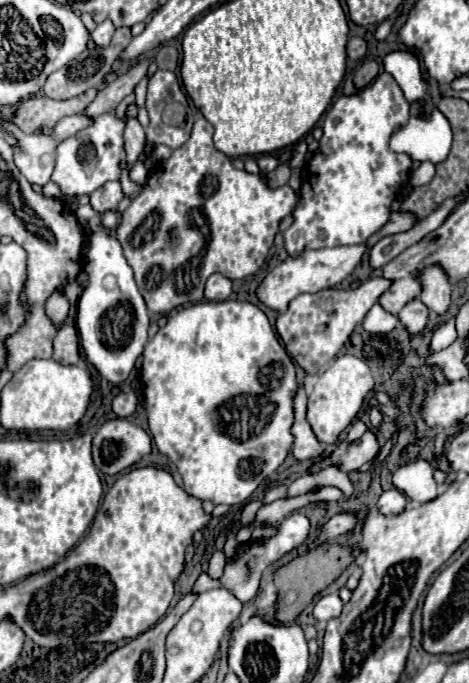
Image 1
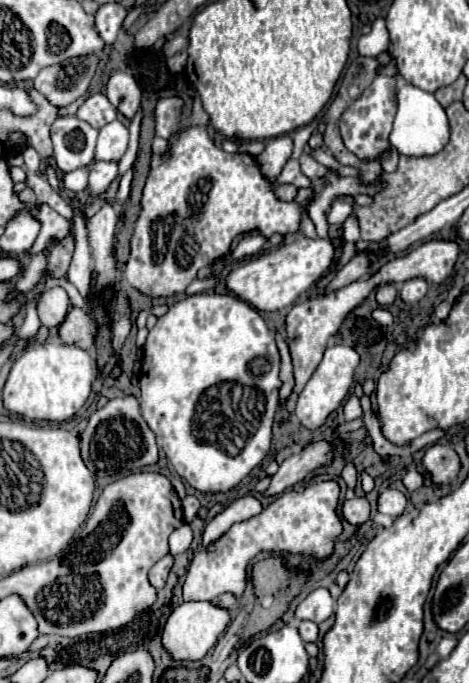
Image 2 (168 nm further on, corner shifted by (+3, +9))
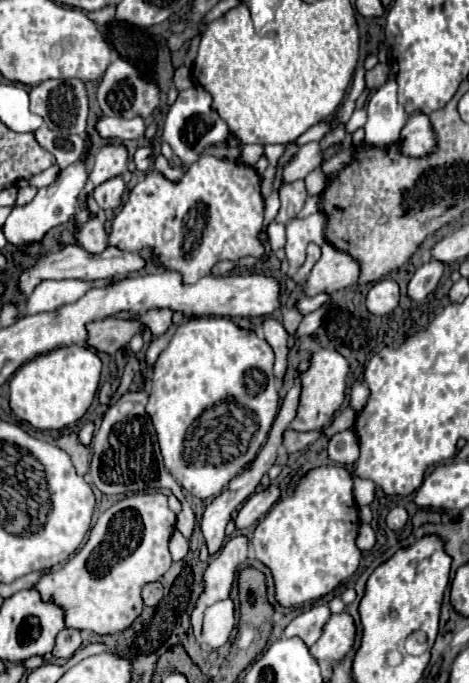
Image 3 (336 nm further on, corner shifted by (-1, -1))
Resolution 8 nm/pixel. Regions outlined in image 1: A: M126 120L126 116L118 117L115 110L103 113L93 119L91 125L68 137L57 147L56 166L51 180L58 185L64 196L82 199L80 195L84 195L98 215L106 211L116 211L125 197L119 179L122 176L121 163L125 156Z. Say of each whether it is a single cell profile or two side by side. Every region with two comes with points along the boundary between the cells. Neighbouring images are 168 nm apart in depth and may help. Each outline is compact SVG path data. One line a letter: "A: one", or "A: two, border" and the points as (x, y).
A: two, border (118, 181), (106, 182), (86, 197)

